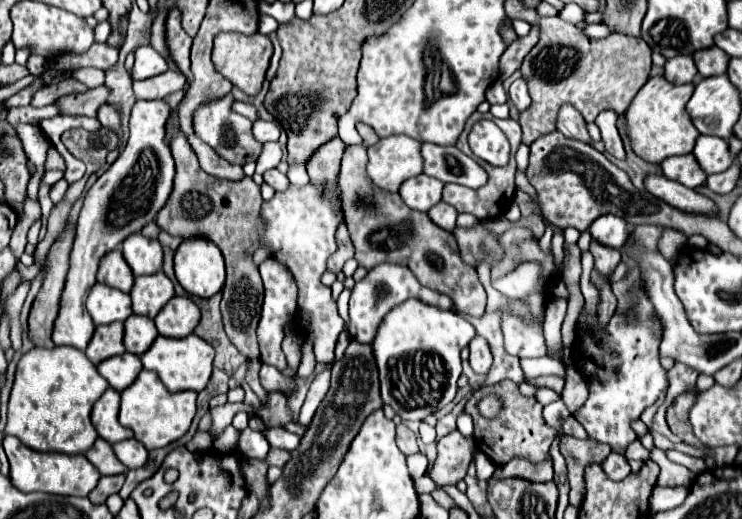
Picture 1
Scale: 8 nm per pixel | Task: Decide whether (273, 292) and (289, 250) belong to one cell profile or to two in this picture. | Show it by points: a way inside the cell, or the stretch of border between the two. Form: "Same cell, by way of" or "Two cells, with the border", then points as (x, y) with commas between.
Two cells, with the border (270, 256), (274, 257), (278, 262), (285, 264), (290, 269), (290, 272), (293, 272), (294, 278), (296, 279), (296, 284), (298, 285), (298, 306)

